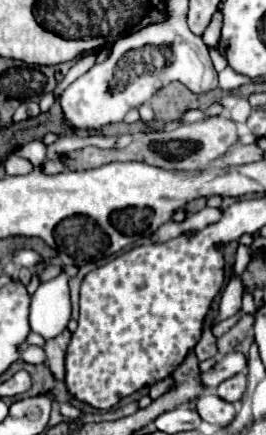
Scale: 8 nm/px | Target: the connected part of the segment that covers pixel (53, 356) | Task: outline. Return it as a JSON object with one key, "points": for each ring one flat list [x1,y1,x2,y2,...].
{"points":[[66,328,59,336,53,338,53,340,47,340,47,344,45,344,47,366,51,368,51,372,57,380,65,380,65,355,71,334]]}

